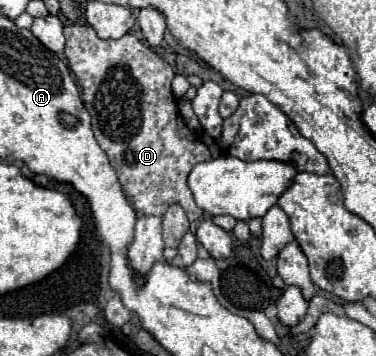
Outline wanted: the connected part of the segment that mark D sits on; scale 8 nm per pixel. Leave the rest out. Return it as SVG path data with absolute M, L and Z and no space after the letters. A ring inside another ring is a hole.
M75 23L65 27L65 39L65 57L83 89L83 103L93 119L95 139L107 153L113 169L117 171L119 181L129 197L129 203L139 215L159 217L167 211L169 205L179 203L185 209L189 221L199 221L205 211L197 207L193 193L187 185L187 177L197 163L209 161L211 153L207 145L203 145L195 137L195 133L185 125L183 117L179 115L175 97L171 93L171 81L175 77L171 65L165 63L149 45L141 43L131 33L115 41L103 41L95 35L91 27Z

